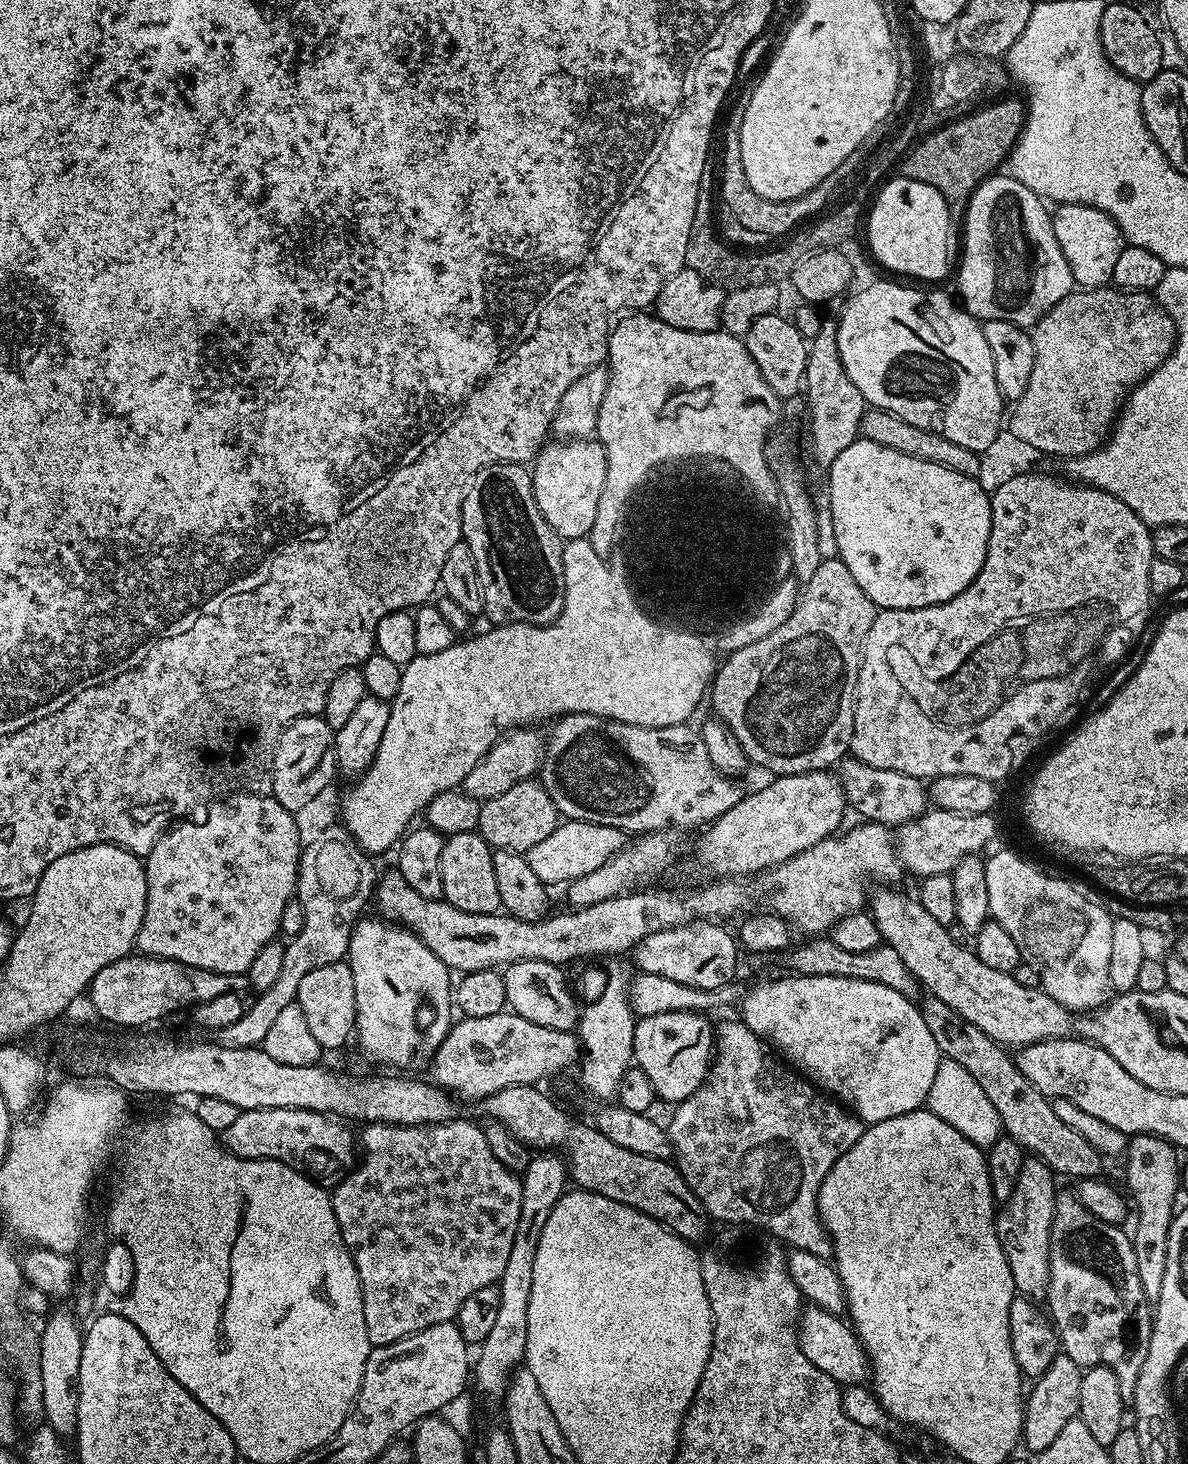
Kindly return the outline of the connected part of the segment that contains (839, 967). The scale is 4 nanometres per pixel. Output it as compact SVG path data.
M812 938L804 943L808 944L802 945L801 948L793 947L787 953L788 964L792 967L789 969L793 973L801 976L862 978L866 982L878 982L882 986L890 986L890 990L898 990L898 994L909 998L915 997L915 992L918 992L916 979L910 974L910 970L906 970L906 962L902 962L901 956L886 943L881 943L879 948L866 950L862 954L842 950L831 938Z

